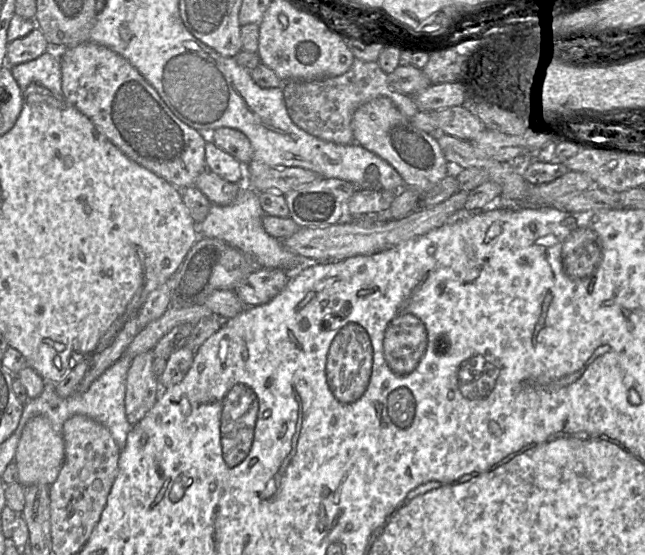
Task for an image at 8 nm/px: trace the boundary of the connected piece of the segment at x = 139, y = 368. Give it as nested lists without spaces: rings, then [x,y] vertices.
[[[151,351],[132,358],[126,377],[125,412],[129,423],[134,426],[155,405],[161,387],[153,373],[154,356]]]

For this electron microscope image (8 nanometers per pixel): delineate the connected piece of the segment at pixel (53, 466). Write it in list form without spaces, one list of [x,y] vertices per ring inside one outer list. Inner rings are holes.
[[[32,417],[23,429],[14,457],[18,469],[18,483],[23,486],[33,484],[52,485],[60,473],[64,457],[62,434],[53,430],[46,417]]]

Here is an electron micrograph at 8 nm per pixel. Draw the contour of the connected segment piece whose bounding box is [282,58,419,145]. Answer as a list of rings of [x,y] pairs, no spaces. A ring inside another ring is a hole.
[[[354,59],[350,69],[336,77],[309,81],[284,81],[282,85],[285,105],[292,121],[307,133],[325,141],[346,145],[355,142],[352,131],[352,117],[363,104],[377,97],[388,97],[396,108],[407,118],[413,117],[419,110],[414,99],[406,94],[391,90],[388,86],[388,74],[379,66],[378,62],[368,62]]]

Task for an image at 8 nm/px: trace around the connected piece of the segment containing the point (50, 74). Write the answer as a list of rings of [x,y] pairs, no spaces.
[[[49,48],[38,58],[11,67],[22,92],[32,83],[40,84],[56,96],[63,97],[59,49]]]

